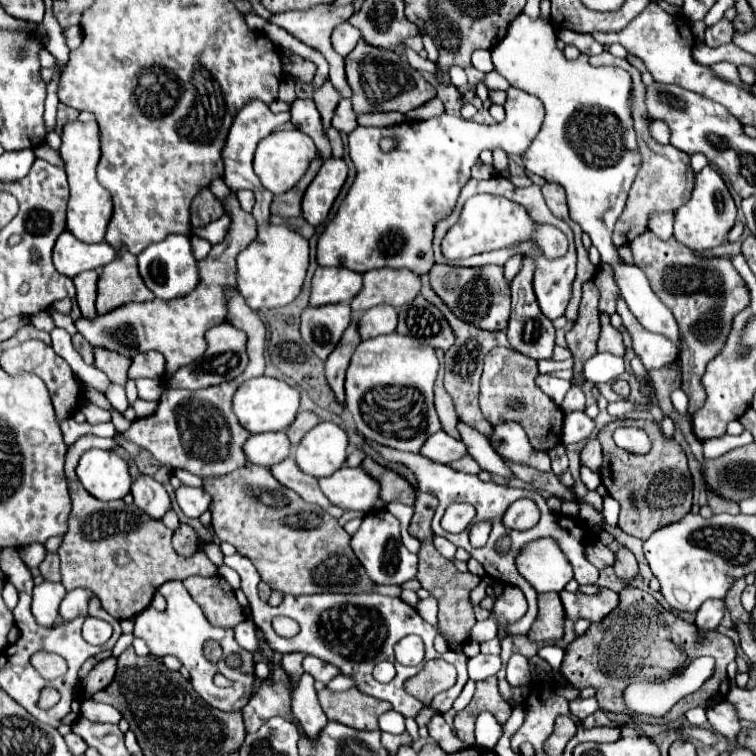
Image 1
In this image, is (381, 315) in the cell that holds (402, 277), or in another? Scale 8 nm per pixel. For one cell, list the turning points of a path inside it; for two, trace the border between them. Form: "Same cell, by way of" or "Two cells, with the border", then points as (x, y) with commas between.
Two cells, with the border (358, 315), (364, 313), (366, 310), (372, 309), (373, 307), (379, 305), (393, 306), (395, 309), (397, 309)

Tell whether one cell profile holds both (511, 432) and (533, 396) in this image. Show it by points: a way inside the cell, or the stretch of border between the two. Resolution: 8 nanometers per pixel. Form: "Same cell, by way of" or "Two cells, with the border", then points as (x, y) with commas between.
Two cells, with the border (491, 425), (511, 421), (517, 422), (525, 430), (532, 446), (548, 451)

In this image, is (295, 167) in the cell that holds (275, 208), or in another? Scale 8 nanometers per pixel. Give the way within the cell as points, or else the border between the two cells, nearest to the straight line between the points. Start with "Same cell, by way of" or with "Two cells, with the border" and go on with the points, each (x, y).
Two cells, with the border (273, 195), (284, 194), (284, 192), (288, 192), (288, 190), (296, 186), (300, 178), (306, 173), (317, 151)

